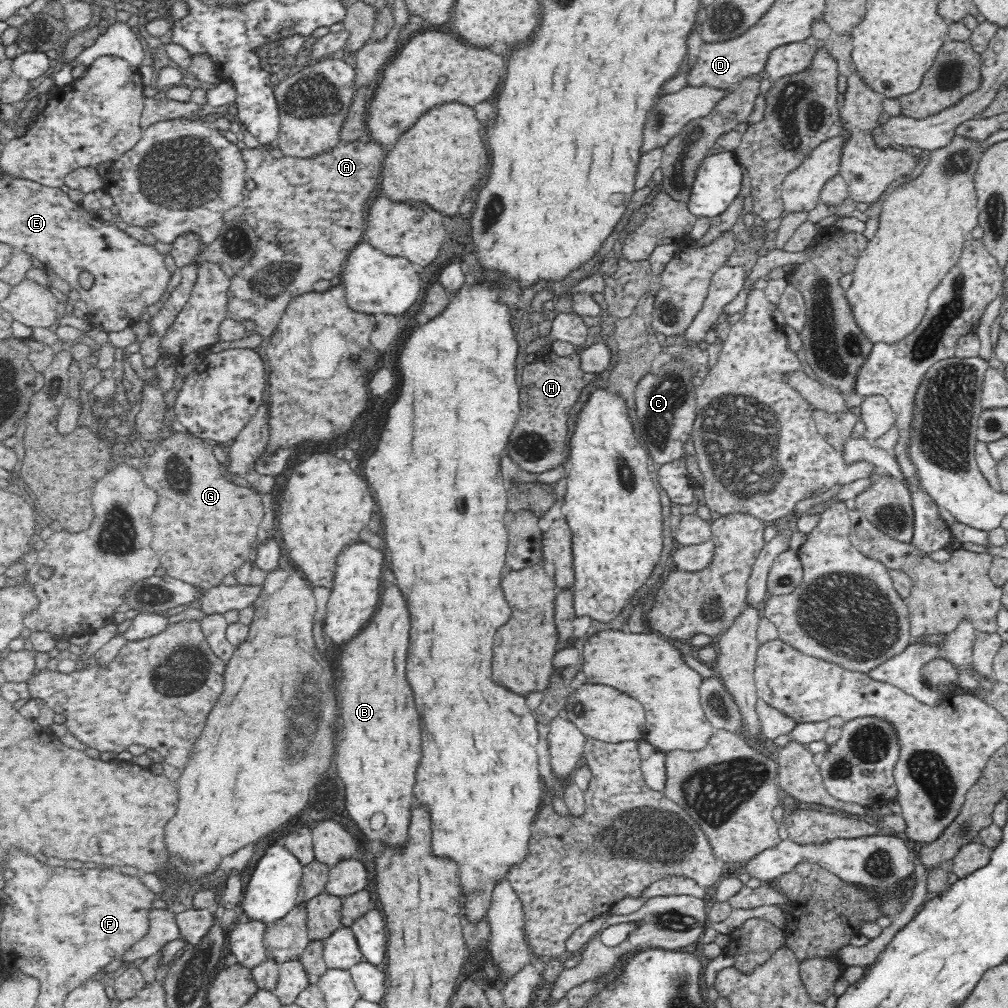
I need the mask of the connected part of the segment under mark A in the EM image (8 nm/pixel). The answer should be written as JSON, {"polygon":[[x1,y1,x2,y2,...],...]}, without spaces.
{"polygon":[[344,141,320,156,295,157,284,155,274,158,270,151,258,146,241,150,247,178,254,180,256,187,246,193,240,206,245,222,254,230,258,238,257,249,252,260,239,274,231,279,228,296,229,317,237,320,252,320,256,323,256,333,262,337,272,336,280,324,280,318,288,304,298,296,312,292,314,284,320,280,332,280,341,274,342,264,346,262,352,248,364,238,368,200,378,186,387,149,375,141]]}

